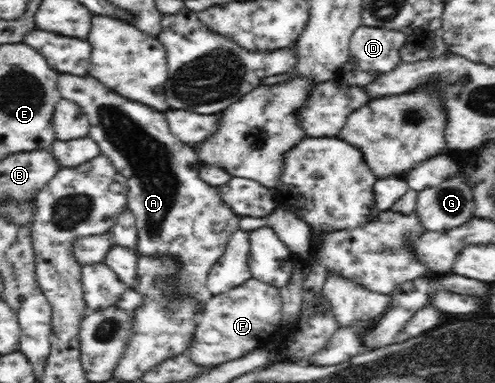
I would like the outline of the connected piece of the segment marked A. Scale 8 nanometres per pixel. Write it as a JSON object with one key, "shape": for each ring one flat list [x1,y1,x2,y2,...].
{"shape":[[61,73,57,79,58,90,64,99,78,103,90,121,90,137,94,140,114,167,127,179,127,207,136,217,138,233,137,253,146,257,167,255,175,257,179,268,167,279,169,287,181,289,181,293,202,309,204,303,213,295,206,285,206,275,216,265,225,252,230,236,239,230,239,216,221,199,217,187,208,185,199,176,201,161,183,141,178,141,170,132,165,112,158,113,137,101,126,101,110,88,104,87,94,77,76,77,74,74]]}

